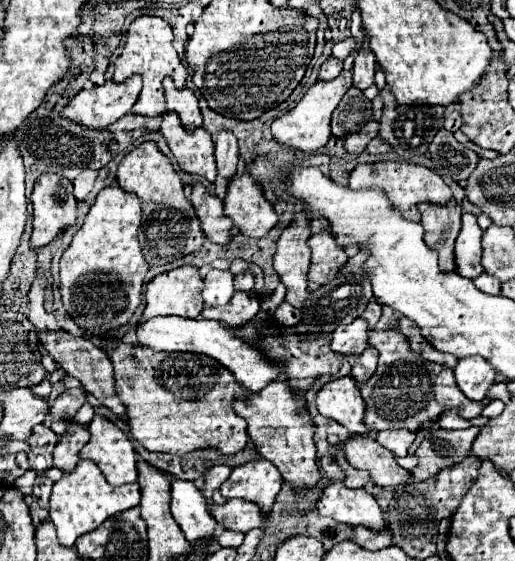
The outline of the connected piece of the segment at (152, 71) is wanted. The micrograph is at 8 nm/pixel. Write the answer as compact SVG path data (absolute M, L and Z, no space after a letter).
M138 17L132 21L130 29L126 31L126 43L122 47L122 53L116 57L114 63L116 71L114 71L114 81L124 81L134 73L140 73L144 77L144 87L140 91L138 101L132 107L132 113L140 113L140 115L162 115L166 109L166 99L164 99L164 89L162 89L162 79L166 75L170 75L176 83L178 89L184 87L186 83L186 67L182 65L182 61L178 59L178 53L172 47L172 27L160 19L160 17Z

